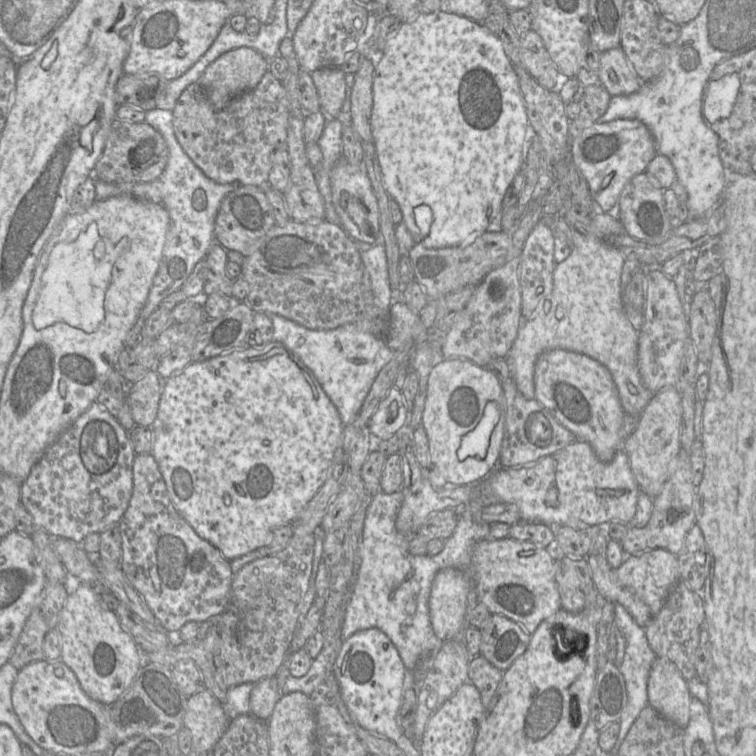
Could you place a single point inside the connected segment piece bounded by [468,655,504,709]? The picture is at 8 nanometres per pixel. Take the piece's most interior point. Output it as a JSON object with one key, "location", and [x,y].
{"location":[486,677]}

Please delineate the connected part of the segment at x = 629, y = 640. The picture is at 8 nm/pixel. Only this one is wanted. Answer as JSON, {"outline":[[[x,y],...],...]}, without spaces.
{"outline":[[[614,603],[614,613],[615,626],[617,626],[617,628],[621,631],[621,633],[626,639],[624,659],[619,667],[619,670],[622,673],[625,680],[627,702],[619,720],[620,731],[618,739],[610,752],[612,755],[617,755],[618,750],[623,740],[625,739],[629,729],[631,728],[632,724],[635,722],[640,712],[649,705],[648,678],[652,665],[657,658],[657,655],[654,653],[654,651],[649,645],[644,628],[638,625],[638,623],[634,620],[632,615],[626,610],[626,608],[623,605],[621,605],[620,603]]]}

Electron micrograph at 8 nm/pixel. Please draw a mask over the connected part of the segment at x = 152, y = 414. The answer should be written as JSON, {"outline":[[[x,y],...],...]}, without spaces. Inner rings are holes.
{"outline":[[[148,371],[131,384],[128,403],[135,425],[151,427],[157,417],[162,389],[163,379],[156,371]]]}

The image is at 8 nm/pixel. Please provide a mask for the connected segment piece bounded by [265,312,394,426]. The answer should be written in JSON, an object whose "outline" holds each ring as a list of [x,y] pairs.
{"outline":[[[265,313],[273,324],[272,342],[282,345],[311,371],[334,406],[343,426],[354,421],[376,376],[394,355],[385,340],[355,323],[315,330],[280,315]]]}

